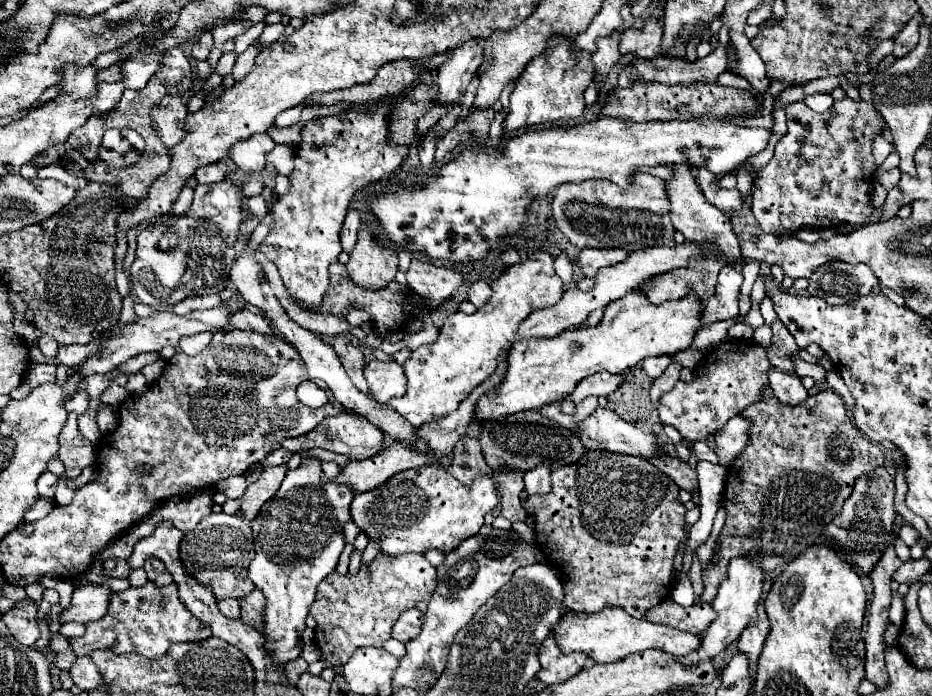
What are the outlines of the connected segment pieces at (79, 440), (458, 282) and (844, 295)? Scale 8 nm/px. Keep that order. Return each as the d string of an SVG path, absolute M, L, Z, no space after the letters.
M70 412L68 420L58 436L58 440L60 440L58 456L66 466L66 478L76 478L76 476L80 476L80 472L84 468L96 464L96 446L80 434L76 418L78 418L78 414Z
M412 260L408 272L408 286L416 290L432 308L440 306L454 290L466 286L466 278L460 270L450 266L436 266L432 260Z
M832 260L814 270L808 294L832 304L848 304L872 292L878 284L876 274L866 264L848 264Z

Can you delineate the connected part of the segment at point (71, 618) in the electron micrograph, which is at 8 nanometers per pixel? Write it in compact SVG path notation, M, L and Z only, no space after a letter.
M88 584L88 586L76 588L72 594L70 606L60 614L58 624L64 624L64 622L88 624L88 622L100 620L106 614L108 602L110 602L110 588L106 586Z

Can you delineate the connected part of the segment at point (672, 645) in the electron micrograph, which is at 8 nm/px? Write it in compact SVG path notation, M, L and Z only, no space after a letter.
M608 606L602 612L596 614L582 614L582 612L564 612L564 618L560 622L560 626L556 626L554 630L556 642L560 644L560 650L564 654L568 652L586 652L592 660L596 662L616 662L622 660L630 654L636 652L644 652L648 648L656 648L656 650L664 650L670 654L680 656L688 656L690 652L700 648L700 636L690 634L690 632L682 632L664 624L654 624L648 620L638 620L632 618L630 614L626 614L622 608L616 606Z

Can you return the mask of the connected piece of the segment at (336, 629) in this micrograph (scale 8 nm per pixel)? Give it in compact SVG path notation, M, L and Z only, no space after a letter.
M378 552L376 558L372 560L372 564L368 566L360 566L360 570L356 574L338 574L332 572L328 574L328 578L324 578L324 582L318 586L316 592L316 602L310 608L310 614L316 620L316 644L322 652L322 662L326 662L330 668L342 666L348 662L348 658L352 656L352 652L360 646L382 646L392 632L394 622L398 620L398 616L402 612L406 612L408 608L412 608L416 602L424 600L428 602L428 598L432 598L432 590L436 588L436 568L424 558L424 554L418 552L410 552L410 554L400 554L400 556L390 556L390 554L382 554Z

